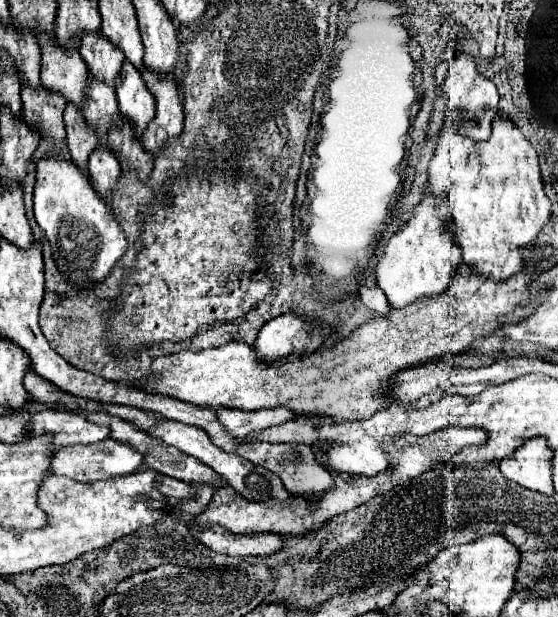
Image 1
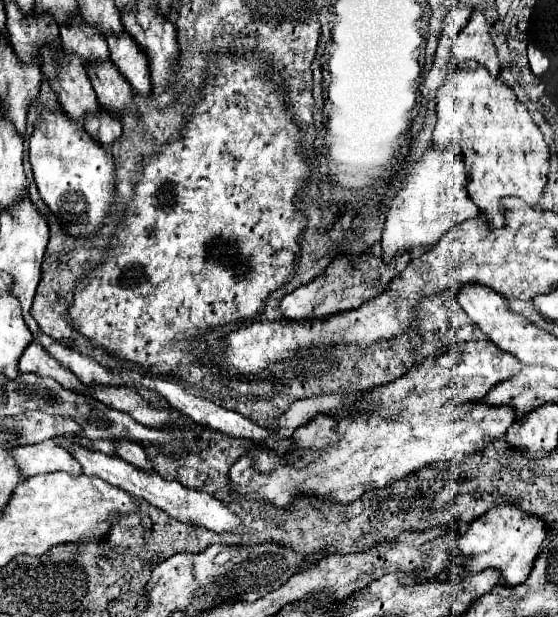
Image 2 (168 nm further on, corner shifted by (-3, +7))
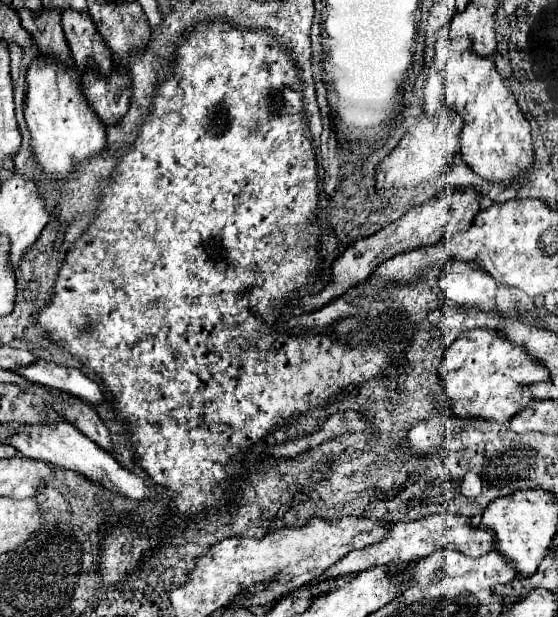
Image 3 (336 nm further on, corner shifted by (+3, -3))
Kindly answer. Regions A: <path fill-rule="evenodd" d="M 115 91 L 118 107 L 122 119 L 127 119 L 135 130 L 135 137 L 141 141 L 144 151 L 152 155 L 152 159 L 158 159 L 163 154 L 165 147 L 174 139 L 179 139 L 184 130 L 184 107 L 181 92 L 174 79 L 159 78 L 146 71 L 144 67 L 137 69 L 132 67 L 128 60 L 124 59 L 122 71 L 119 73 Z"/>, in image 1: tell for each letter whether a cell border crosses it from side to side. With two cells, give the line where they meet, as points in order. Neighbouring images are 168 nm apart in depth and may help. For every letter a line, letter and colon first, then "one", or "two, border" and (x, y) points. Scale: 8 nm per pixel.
A: two, border (140, 69), (139, 72), (155, 103), (154, 118), (146, 126), (141, 140)

